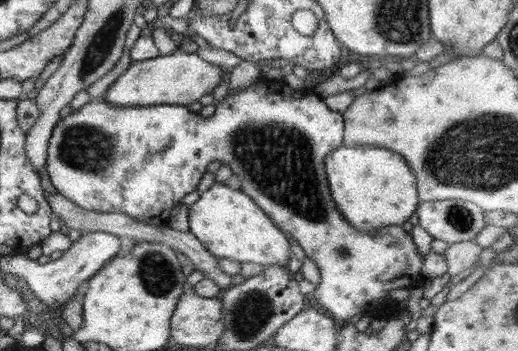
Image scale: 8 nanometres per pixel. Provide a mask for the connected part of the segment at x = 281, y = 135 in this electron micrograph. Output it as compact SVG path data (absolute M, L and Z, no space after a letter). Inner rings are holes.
M260 77L255 84L250 85L249 88L239 90L235 94L229 94L221 102L215 103L217 109L211 118L203 118L196 108L177 106L177 105L152 105L152 106L111 106L105 102L103 98L92 99L87 102L82 108L73 112L70 116L59 120L59 123L53 129L53 133L48 142L46 168L49 178L53 186L59 194L65 196L74 202L77 206L88 211L98 213L123 213L134 220L149 225L167 224L171 209L179 203L179 200L187 196L189 192L197 190L197 186L203 174L207 170L209 163L219 161L220 163L229 166L230 173L235 174L241 182L241 192L250 196L261 208L269 219L273 221L273 225L277 226L281 232L286 236L291 236L295 242L304 250L305 256L309 257L318 266L321 272L321 282L316 289L311 293L310 300L313 303L321 304L323 310L337 322L343 319L350 320L355 314L375 314L377 317L396 317L396 313L402 307L400 302L397 302L389 295L390 290L395 288L410 289L417 285L418 282L424 282L424 276L421 269L423 264L423 257L417 254L417 247L413 243L411 234L407 234L401 227L387 226L377 229L375 232L361 232L357 231L355 227L351 227L345 217L341 215L340 210L333 202L330 188L328 187L328 180L326 177L326 170L324 167L325 158L334 152L337 148L342 146L344 137L344 119L341 113L329 110L324 104L323 99L316 95L313 91L295 91L287 84L287 79L284 79L280 84L274 81L266 80ZM342 250L346 250L347 255L342 255Z

